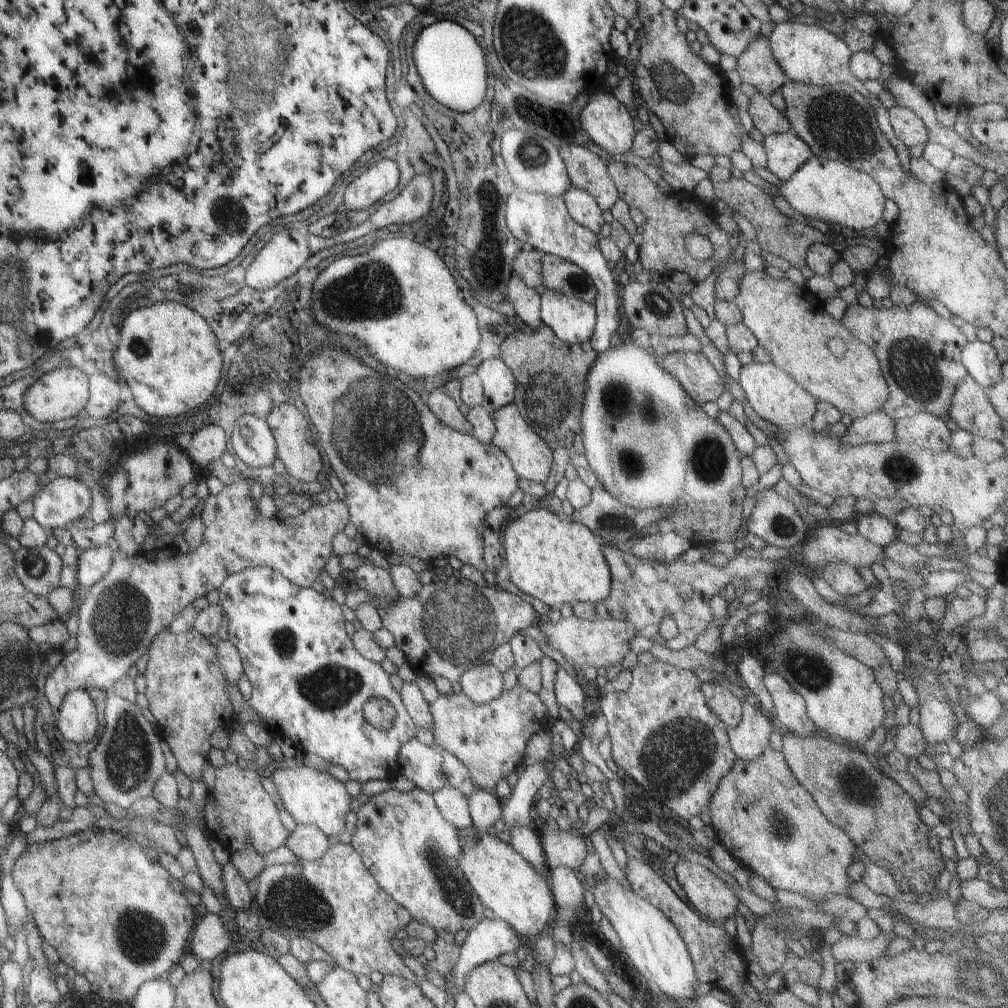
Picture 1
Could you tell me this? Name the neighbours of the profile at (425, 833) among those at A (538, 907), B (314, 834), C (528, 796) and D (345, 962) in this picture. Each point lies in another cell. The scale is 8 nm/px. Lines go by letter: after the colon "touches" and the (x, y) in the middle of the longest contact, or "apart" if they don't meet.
A: touches (461, 871)
B: apart
C: apart
D: touches (378, 884)

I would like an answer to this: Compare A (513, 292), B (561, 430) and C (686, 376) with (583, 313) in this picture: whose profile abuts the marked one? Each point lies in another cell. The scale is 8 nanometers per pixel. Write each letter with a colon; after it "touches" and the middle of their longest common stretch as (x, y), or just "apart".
A: touches (539, 309)
B: touches (561, 339)
C: apart

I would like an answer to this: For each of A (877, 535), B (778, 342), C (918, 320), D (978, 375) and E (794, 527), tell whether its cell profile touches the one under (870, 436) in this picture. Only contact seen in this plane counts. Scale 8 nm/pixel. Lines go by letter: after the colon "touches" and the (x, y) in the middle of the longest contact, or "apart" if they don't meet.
A: apart
B: touches (866, 413)
C: touches (887, 415)
D: apart
E: apart

